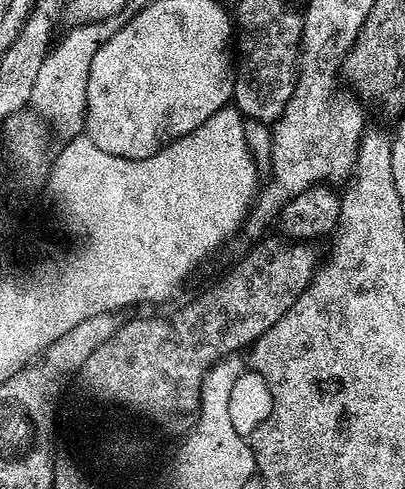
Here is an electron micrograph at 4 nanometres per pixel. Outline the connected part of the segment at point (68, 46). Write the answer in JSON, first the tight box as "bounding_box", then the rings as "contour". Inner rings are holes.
{"bounding_box":[30,23,109,129],"contour":[[[89,23],[69,28],[64,38],[57,40],[54,47],[49,48],[44,56],[42,67],[38,70],[38,83],[34,83],[34,91],[30,102],[31,108],[45,122],[53,121],[60,129],[81,128],[82,118],[88,108],[86,91],[90,63],[94,55],[98,55],[98,47],[109,37],[109,26],[104,23]],[[48,120],[48,121],[47,121]]]}

